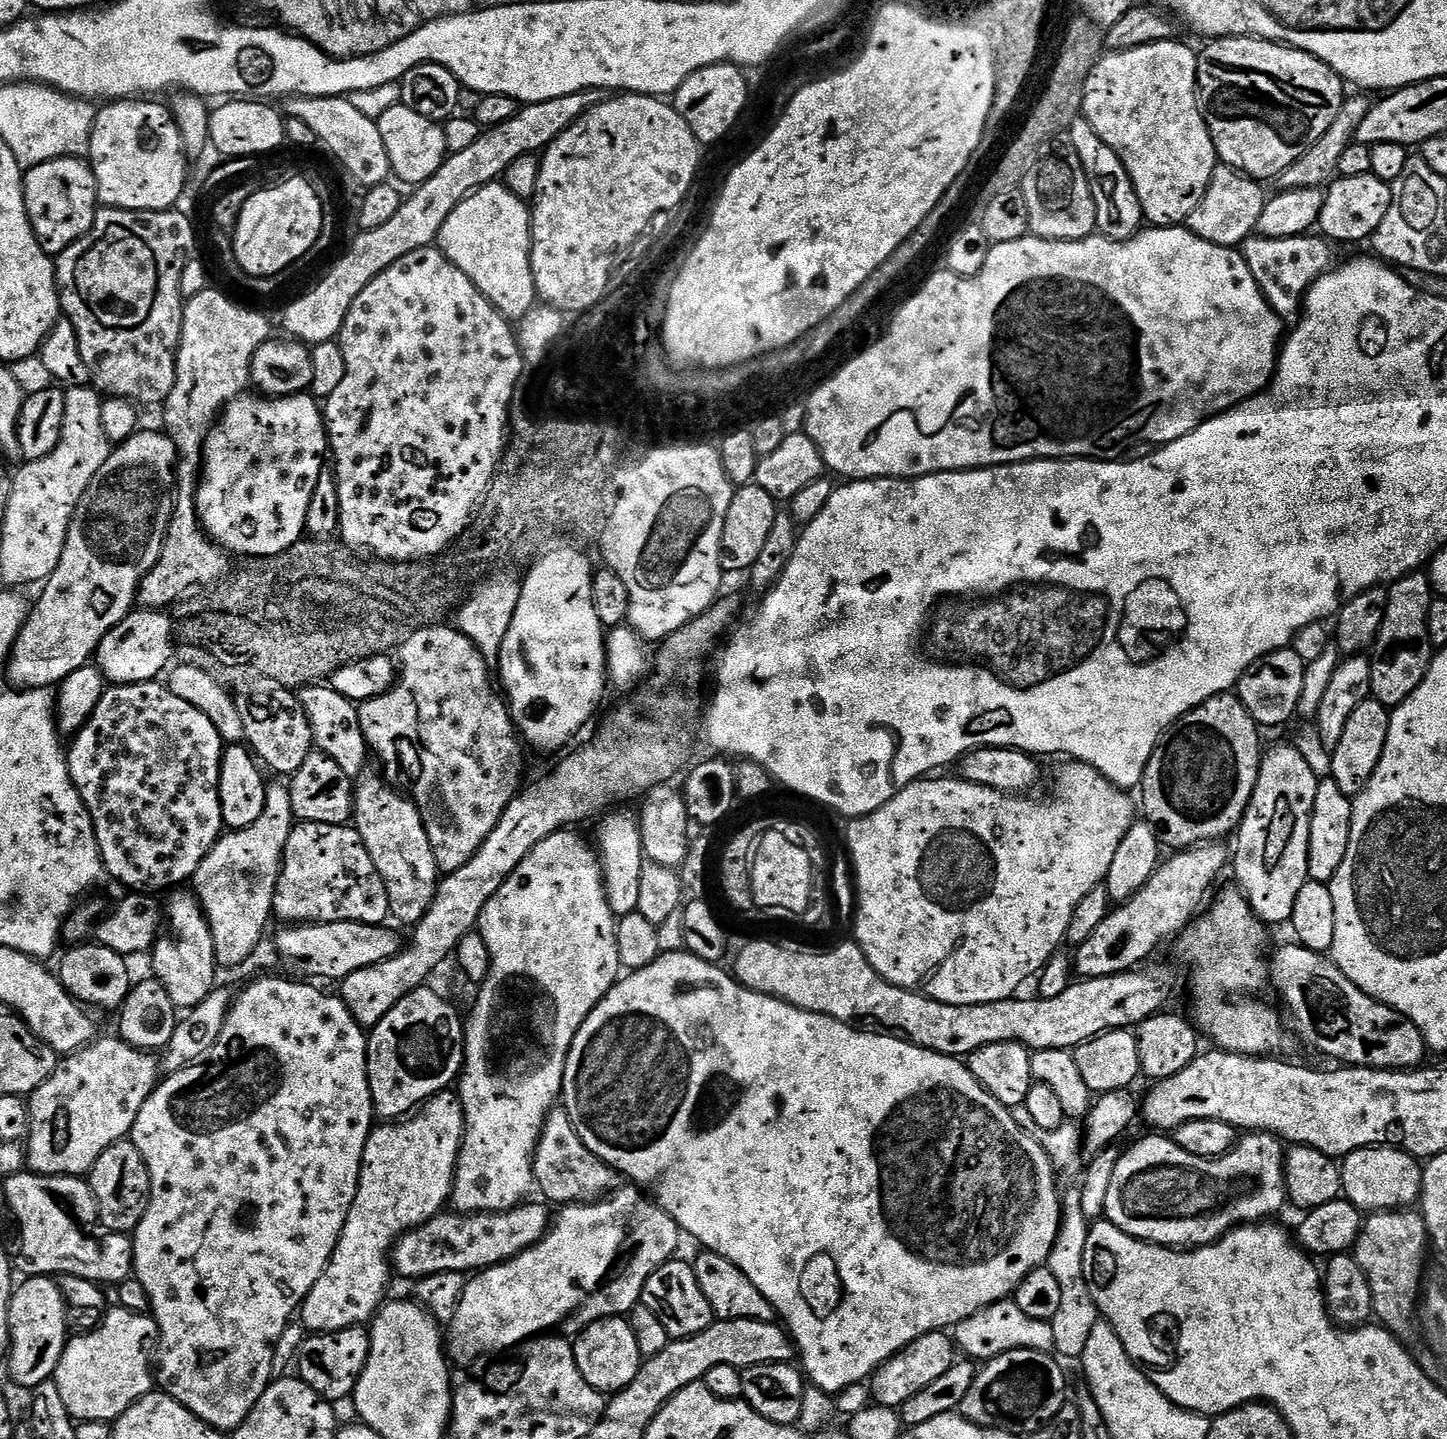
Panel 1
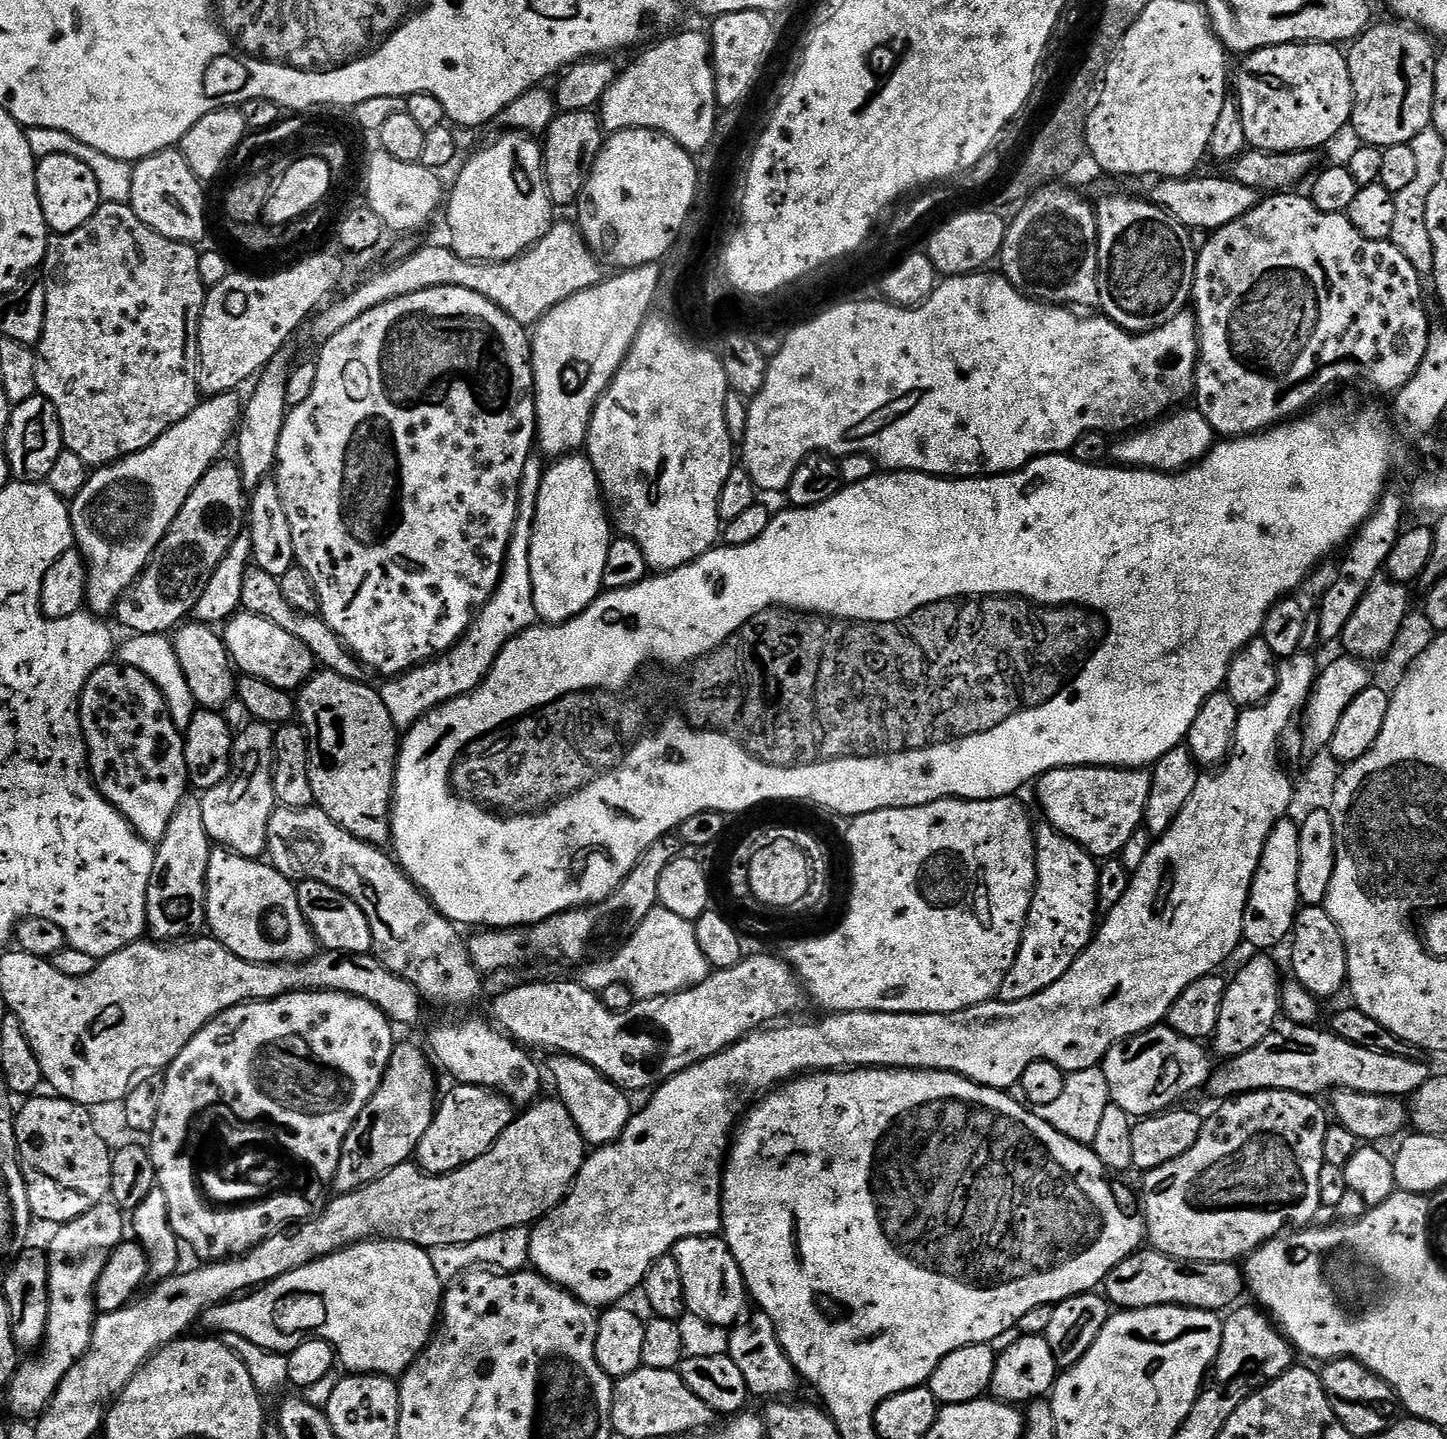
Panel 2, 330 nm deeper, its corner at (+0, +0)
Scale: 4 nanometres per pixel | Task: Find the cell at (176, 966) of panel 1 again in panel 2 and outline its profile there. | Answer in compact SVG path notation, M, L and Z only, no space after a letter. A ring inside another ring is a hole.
M185 798L174 818L170 818L170 826L156 848L154 874L150 878L146 906L147 931L153 941L183 942L205 931L208 918L208 863L213 847L213 841L206 834L206 822L202 822L199 799Z

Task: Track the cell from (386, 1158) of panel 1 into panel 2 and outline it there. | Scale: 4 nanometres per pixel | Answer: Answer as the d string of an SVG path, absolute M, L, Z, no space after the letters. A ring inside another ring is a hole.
M456 1084L448 1093L443 1093L436 1109L436 1116L430 1122L430 1130L422 1134L422 1142L414 1153L415 1163L419 1164L425 1172L433 1176L442 1176L445 1172L453 1172L470 1162L474 1158L482 1158L496 1145L496 1139L506 1130L506 1126L514 1119L513 1101L490 1088L479 1088L477 1084Z

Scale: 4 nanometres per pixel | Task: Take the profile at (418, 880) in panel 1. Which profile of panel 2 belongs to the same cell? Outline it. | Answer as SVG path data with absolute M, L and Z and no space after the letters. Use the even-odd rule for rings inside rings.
M333 670L320 671L309 676L298 692L298 716L308 733L308 761L315 807L330 814L338 826L359 840L377 846L387 845L393 839L393 792L398 755L398 733L390 718L390 710L375 687L367 688L359 684L359 679L341 676Z

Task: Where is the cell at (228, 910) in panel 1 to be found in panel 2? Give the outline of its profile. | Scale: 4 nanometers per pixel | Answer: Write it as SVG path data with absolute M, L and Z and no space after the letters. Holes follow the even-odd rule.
M251 722L241 732L235 733L232 741L232 771L227 780L207 789L199 797L202 806L202 822L206 822L208 839L239 856L260 858L268 850L268 823L276 813L278 801L272 781L272 761L274 759L274 728L263 722Z

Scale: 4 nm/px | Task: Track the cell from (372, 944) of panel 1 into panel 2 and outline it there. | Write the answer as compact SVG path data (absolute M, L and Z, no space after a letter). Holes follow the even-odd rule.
M223 846L213 847L208 863L207 885L207 927L214 939L238 954L238 958L255 964L303 964L317 955L318 941L302 914L302 906L298 906L298 894L294 890L293 881L273 868L271 863L260 858L230 854Z

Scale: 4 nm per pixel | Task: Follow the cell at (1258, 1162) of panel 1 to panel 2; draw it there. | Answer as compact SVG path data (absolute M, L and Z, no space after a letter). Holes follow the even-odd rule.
M1248 1092L1245 1096L1235 1097L1219 1105L1220 1109L1204 1120L1204 1129L1200 1131L1198 1142L1186 1150L1178 1158L1158 1166L1153 1172L1147 1173L1144 1179L1144 1197L1138 1203L1144 1217L1146 1240L1155 1251L1171 1256L1173 1260L1197 1260L1198 1262L1222 1262L1231 1264L1243 1261L1261 1248L1268 1240L1274 1240L1285 1230L1303 1230L1313 1223L1316 1215L1322 1212L1320 1195L1318 1194L1318 1174L1322 1174L1324 1155L1322 1142L1330 1127L1330 1116L1320 1109L1319 1099L1303 1096L1297 1092Z

